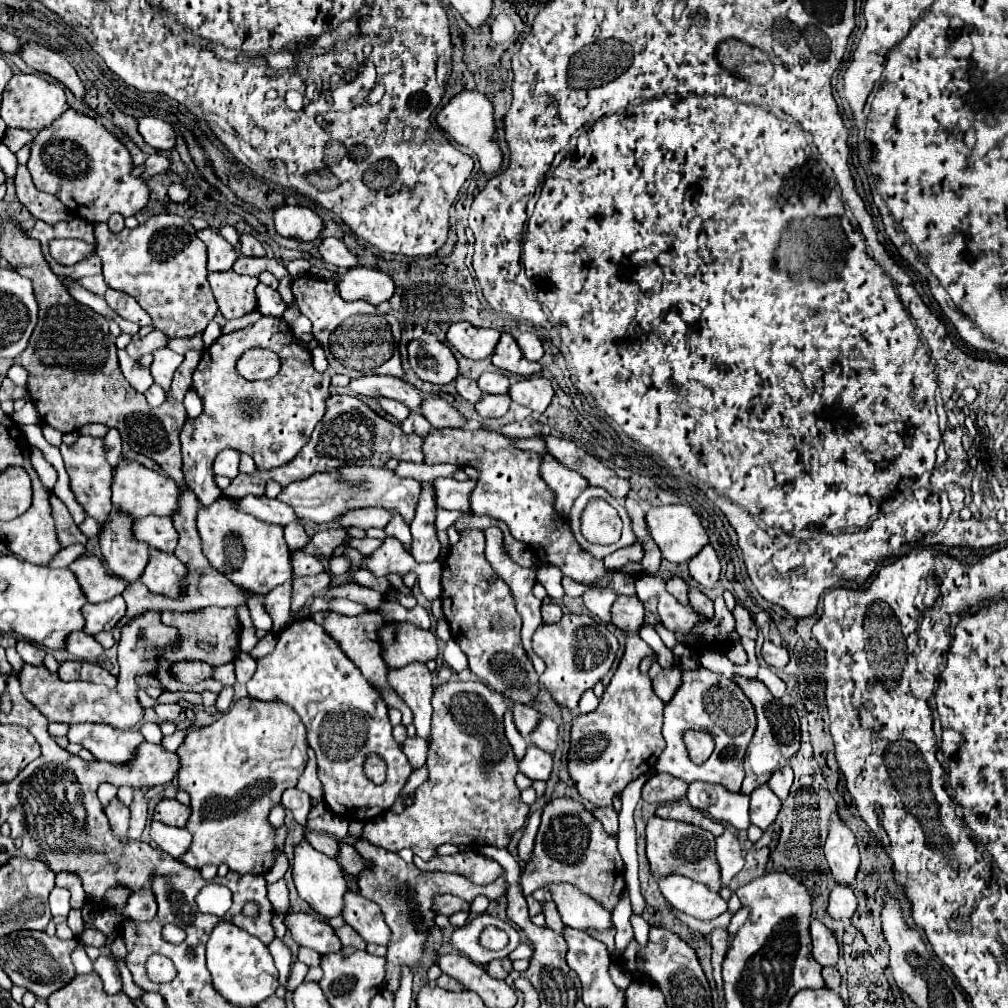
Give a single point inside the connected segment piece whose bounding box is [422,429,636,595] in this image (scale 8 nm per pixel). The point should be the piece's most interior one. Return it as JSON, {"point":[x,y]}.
{"point":[509,488]}

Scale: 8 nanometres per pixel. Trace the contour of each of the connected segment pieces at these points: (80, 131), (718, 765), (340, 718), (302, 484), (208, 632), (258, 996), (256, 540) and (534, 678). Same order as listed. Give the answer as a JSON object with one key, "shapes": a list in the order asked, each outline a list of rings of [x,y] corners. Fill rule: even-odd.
{"shapes":[[[[74,109],[64,111],[50,127],[42,129],[36,135],[36,139],[32,141],[28,171],[32,175],[32,181],[34,181],[36,189],[40,189],[44,193],[58,195],[58,199],[66,207],[72,207],[72,213],[76,217],[82,217],[90,223],[108,223],[112,213],[120,213],[124,217],[136,215],[150,201],[150,189],[148,189],[146,181],[132,175],[132,155],[124,147],[124,143],[120,139],[116,139],[100,121],[96,121],[88,115],[82,115]]],[[[704,667],[696,671],[682,671],[682,685],[676,695],[664,707],[664,727],[662,735],[666,739],[666,749],[662,751],[656,771],[670,773],[688,784],[694,781],[720,783],[726,789],[738,793],[744,779],[744,753],[756,729],[756,713],[750,699],[742,689],[726,679],[724,675],[712,673]],[[698,729],[708,731],[716,741],[716,751],[702,765],[694,765],[686,753],[686,747],[680,739],[680,731]]],[[[310,617],[294,619],[290,625],[286,625],[278,633],[276,649],[266,657],[256,659],[256,673],[246,683],[246,687],[248,687],[248,695],[252,699],[260,699],[260,701],[280,699],[280,701],[288,703],[300,715],[302,723],[308,729],[308,743],[314,749],[316,759],[318,759],[318,777],[324,785],[324,801],[336,815],[340,815],[340,817],[352,815],[362,821],[368,821],[372,817],[388,811],[396,803],[402,787],[406,785],[406,781],[412,773],[412,765],[410,765],[408,757],[404,755],[402,747],[392,737],[388,707],[386,707],[386,703],[382,703],[382,695],[378,695],[378,691],[374,691],[374,687],[370,687],[370,683],[366,683],[366,679],[362,677],[358,667],[346,657],[344,651],[340,651],[338,643],[334,643],[334,639],[330,639],[330,635],[326,635],[322,625],[312,623]],[[370,753],[376,753],[378,757],[382,757],[386,761],[386,777],[388,779],[384,785],[374,785],[364,775],[364,761]]],[[[340,467],[340,477],[328,473],[310,475],[298,483],[286,485],[278,499],[296,509],[300,519],[312,519],[314,523],[330,523],[340,519],[346,511],[364,507],[382,507],[396,511],[406,523],[412,523],[414,509],[420,497],[420,483],[416,479],[404,479],[398,475],[382,475],[382,467]]],[[[206,607],[206,609],[200,609],[200,611],[194,611],[194,613],[174,613],[174,611],[164,611],[162,613],[162,623],[164,625],[170,625],[170,627],[176,627],[178,629],[178,635],[180,635],[180,647],[178,649],[164,649],[162,655],[158,655],[158,665],[156,665],[156,673],[154,677],[162,683],[164,689],[168,691],[196,691],[196,693],[202,693],[202,691],[212,691],[212,693],[220,693],[222,691],[222,685],[218,685],[214,679],[208,679],[208,681],[202,681],[198,685],[186,685],[186,683],[178,683],[174,679],[170,679],[168,675],[168,667],[174,663],[174,661],[190,661],[190,659],[198,659],[198,661],[206,661],[208,665],[224,665],[224,663],[230,663],[236,659],[238,655],[238,637],[240,637],[240,621],[234,613],[234,609],[222,609],[222,607]],[[198,641],[212,641],[216,643],[216,651],[210,651],[210,653],[204,653],[202,649],[198,649]]],[[[222,921],[216,925],[206,945],[206,959],[208,959],[208,969],[212,973],[214,989],[234,1005],[240,1007],[258,1005],[270,995],[274,995],[278,987],[278,971],[274,967],[274,961],[266,945],[258,937],[238,929],[232,923]]],[[[222,495],[212,505],[198,509],[198,533],[202,541],[202,553],[210,565],[242,589],[266,595],[274,587],[292,579],[290,549],[284,541],[284,529],[236,509],[230,497]]],[[[474,529],[460,533],[460,541],[450,549],[442,569],[442,607],[450,623],[452,639],[468,657],[468,669],[486,685],[504,695],[510,703],[530,705],[542,689],[538,673],[528,659],[522,641],[522,619],[514,607],[514,597],[506,583],[496,575],[484,555],[484,533]],[[476,569],[476,573],[472,573]],[[478,569],[482,569],[478,573]]]]}

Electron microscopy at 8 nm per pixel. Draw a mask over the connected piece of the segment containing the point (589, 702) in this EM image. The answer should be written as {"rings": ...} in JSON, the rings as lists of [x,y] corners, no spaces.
{"rings":[[[586,691],[586,693],[582,695],[582,699],[580,699],[580,705],[578,705],[580,715],[592,713],[596,707],[598,707],[598,699],[596,699],[596,695],[594,695],[592,691]]]}

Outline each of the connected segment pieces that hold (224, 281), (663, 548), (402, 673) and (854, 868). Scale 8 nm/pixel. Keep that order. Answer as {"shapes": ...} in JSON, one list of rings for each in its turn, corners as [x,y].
{"shapes":[[[[234,271],[208,273],[208,283],[224,319],[238,319],[256,309],[254,289],[258,285],[258,277],[238,275]]],[[[666,505],[666,507],[654,507],[646,515],[646,523],[650,529],[650,535],[654,543],[658,545],[662,557],[672,563],[688,563],[698,551],[702,551],[704,545],[708,545],[708,533],[702,527],[698,515],[684,505]]],[[[410,663],[402,669],[390,669],[388,681],[412,709],[418,737],[430,741],[430,723],[432,723],[430,699],[434,693],[434,683],[426,665]]],[[[838,815],[830,817],[830,833],[824,843],[824,853],[836,883],[854,887],[860,865],[858,845],[854,833],[842,823]]]]}

